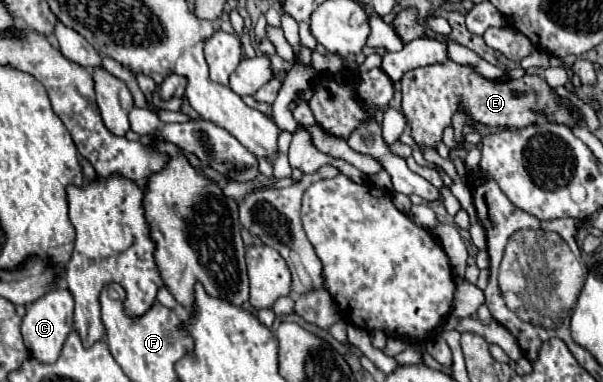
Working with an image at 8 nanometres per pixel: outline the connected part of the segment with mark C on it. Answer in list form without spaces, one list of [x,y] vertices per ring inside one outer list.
[[[53,289],[43,297],[39,297],[35,303],[29,303],[21,323],[21,335],[25,347],[35,359],[43,363],[53,363],[59,357],[65,337],[69,335],[71,329],[73,329],[73,299],[71,299],[71,291],[67,289]]]

